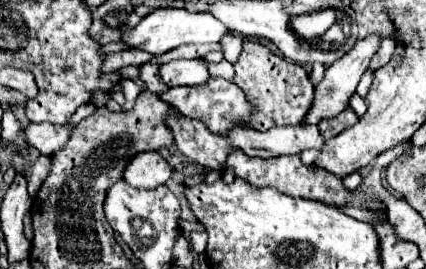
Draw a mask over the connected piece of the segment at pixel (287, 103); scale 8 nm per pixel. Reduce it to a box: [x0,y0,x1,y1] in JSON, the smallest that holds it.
[233,40,315,132]

